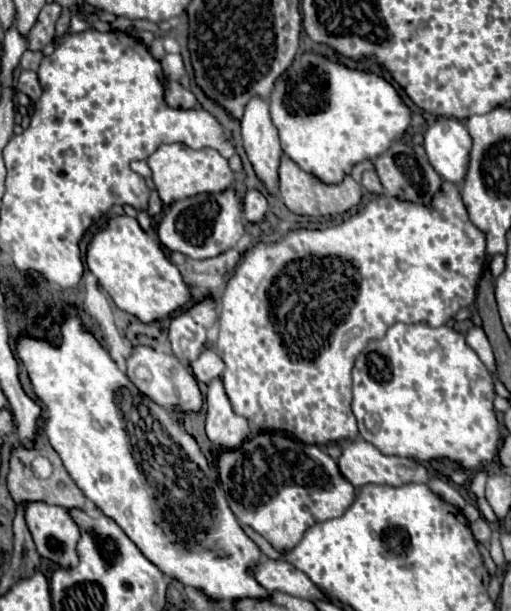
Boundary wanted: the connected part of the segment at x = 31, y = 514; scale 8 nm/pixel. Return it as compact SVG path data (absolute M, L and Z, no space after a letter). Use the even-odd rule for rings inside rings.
M24 501L22 505L38 553L62 567L76 565L76 543L80 531L68 511L44 501Z

